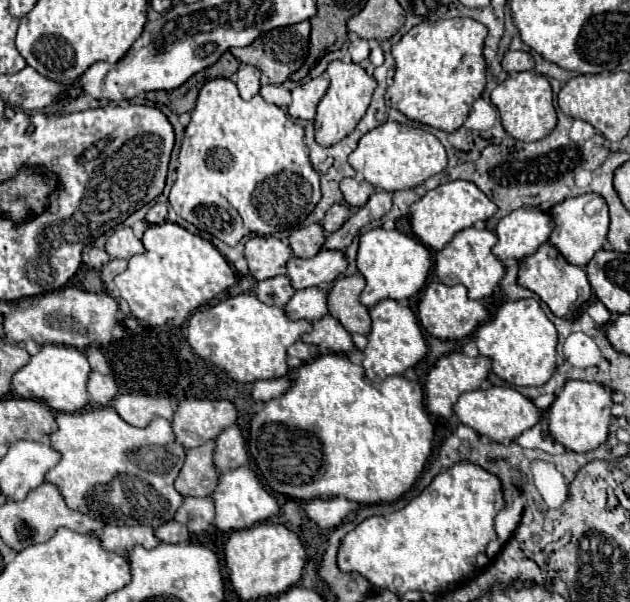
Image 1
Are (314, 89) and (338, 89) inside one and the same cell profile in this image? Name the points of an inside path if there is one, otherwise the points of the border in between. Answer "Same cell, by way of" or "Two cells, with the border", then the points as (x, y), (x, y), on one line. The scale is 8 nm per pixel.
Two cells, with the border (314, 121), (317, 106), (319, 105), (319, 102), (323, 99), (323, 96), (325, 96), (327, 90), (329, 89), (330, 78), (325, 74)

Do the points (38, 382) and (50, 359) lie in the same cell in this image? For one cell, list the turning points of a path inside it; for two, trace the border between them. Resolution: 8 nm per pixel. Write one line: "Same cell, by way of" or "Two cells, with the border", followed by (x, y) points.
Same cell, by way of (51, 373)

